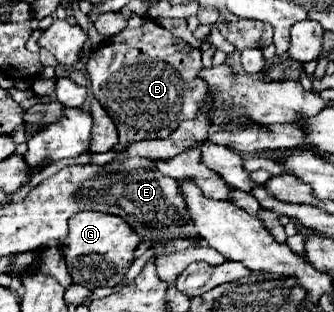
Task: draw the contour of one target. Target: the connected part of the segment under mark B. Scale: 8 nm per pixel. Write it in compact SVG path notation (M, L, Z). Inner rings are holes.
M131 16L125 32L111 38L105 46L91 52L87 60L87 74L91 80L93 96L101 102L119 130L119 146L127 148L133 142L149 138L167 138L183 120L193 120L199 104L205 100L205 82L197 78L201 66L201 50L175 38L169 30L161 28L151 18Z

